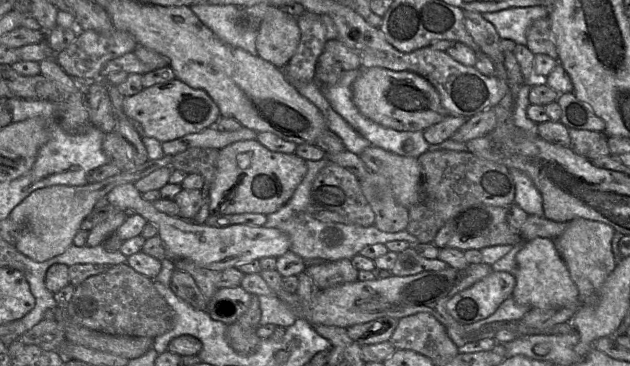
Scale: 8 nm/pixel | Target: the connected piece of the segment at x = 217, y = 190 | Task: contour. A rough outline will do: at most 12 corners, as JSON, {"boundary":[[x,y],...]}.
{"boundary":[[241,140],[219,150],[210,215],[272,214],[307,167]]}

